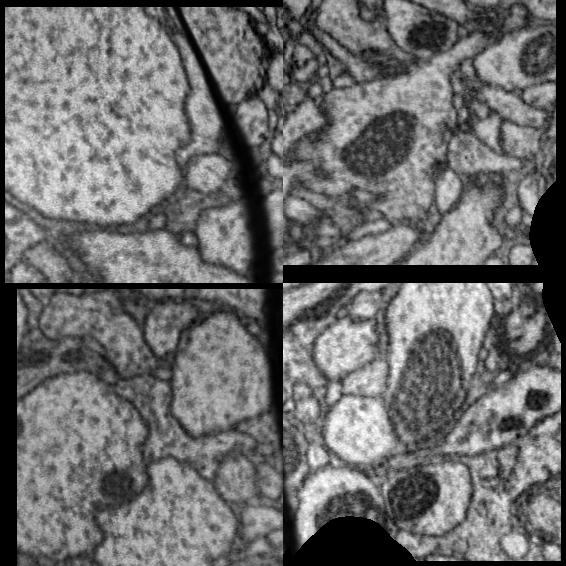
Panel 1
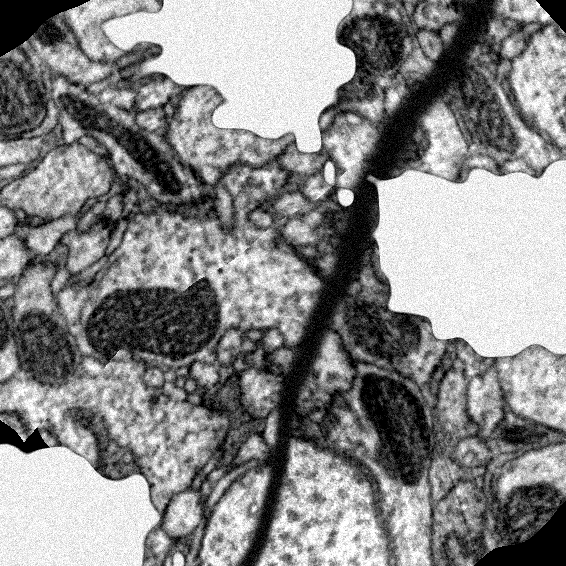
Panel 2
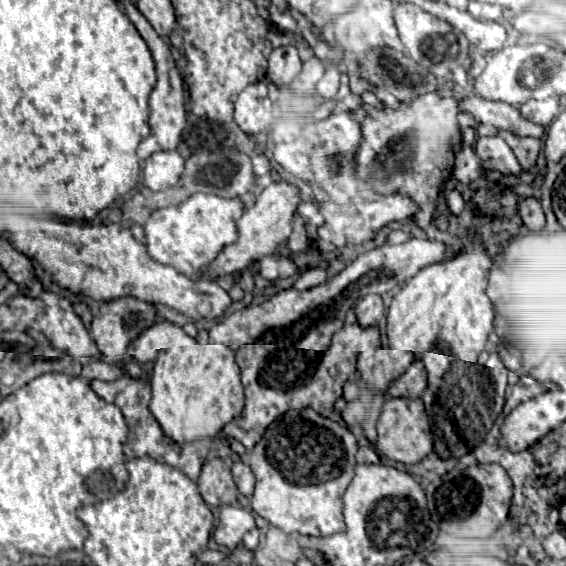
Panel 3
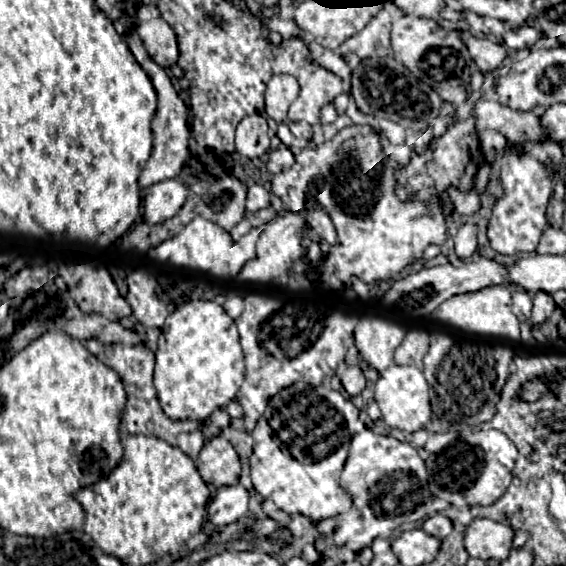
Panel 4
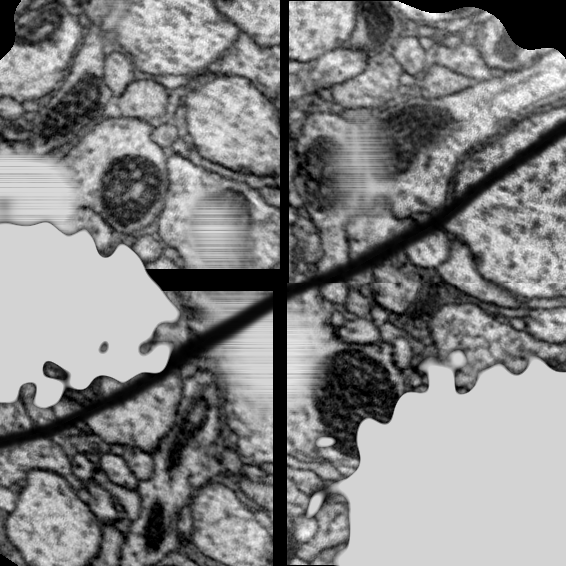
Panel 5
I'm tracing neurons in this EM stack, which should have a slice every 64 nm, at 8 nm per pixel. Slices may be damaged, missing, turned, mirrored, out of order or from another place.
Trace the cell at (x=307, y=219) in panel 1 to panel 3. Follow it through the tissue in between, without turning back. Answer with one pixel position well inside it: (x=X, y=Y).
(x=310, y=213)

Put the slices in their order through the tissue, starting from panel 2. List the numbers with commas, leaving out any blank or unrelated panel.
2, 5, 4, 3, 1

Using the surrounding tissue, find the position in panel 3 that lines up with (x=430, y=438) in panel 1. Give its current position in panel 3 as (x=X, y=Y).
(x=470, y=441)

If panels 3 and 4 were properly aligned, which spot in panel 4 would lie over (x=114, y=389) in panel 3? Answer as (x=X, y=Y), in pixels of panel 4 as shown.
(x=116, y=353)

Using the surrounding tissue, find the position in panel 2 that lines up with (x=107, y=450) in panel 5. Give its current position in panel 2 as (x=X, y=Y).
(x=170, y=93)

